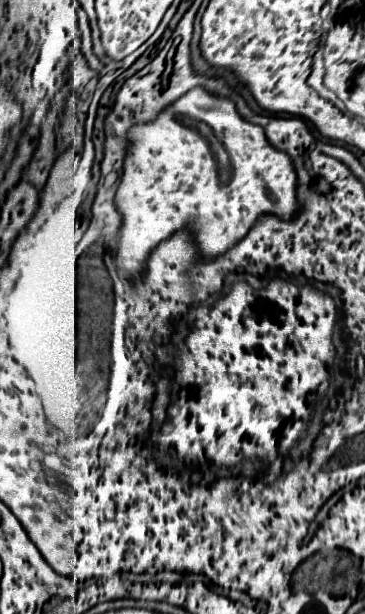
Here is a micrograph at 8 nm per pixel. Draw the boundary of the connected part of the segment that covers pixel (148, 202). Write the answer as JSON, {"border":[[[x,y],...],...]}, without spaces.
{"border":[[[200,86],[192,88],[192,92],[180,96],[152,122],[130,128],[126,140],[128,150],[114,204],[122,216],[120,232],[140,232],[140,236],[118,236],[114,264],[126,280],[142,276],[152,248],[178,230],[190,230],[202,256],[210,250],[210,258],[218,258],[240,242],[260,216],[274,214],[280,220],[292,220],[300,212],[296,198],[298,176],[290,156],[268,142],[262,126],[246,122],[236,112],[236,104],[226,96],[214,96]]]}

